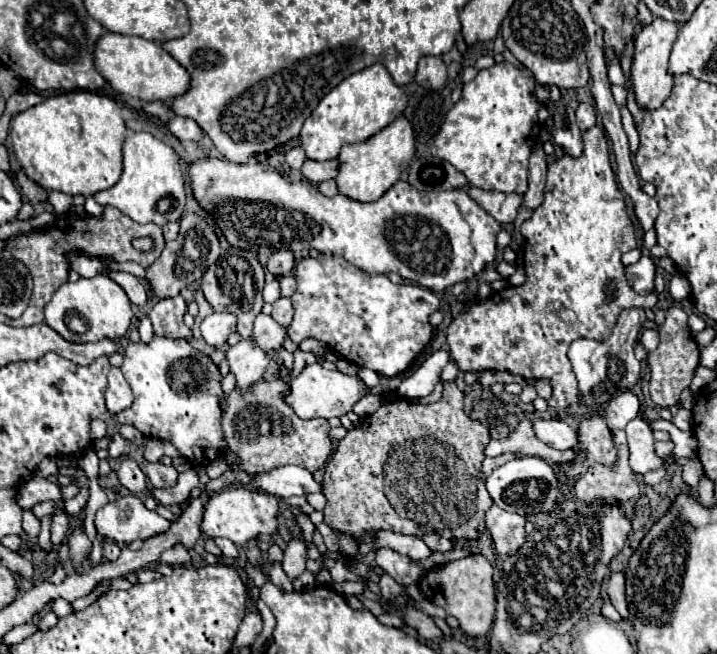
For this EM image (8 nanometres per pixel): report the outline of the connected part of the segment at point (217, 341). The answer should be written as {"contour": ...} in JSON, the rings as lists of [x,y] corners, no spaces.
{"contour":[[[223,311],[223,313],[211,313],[201,321],[201,337],[211,347],[225,345],[229,333],[235,331],[235,315]]]}

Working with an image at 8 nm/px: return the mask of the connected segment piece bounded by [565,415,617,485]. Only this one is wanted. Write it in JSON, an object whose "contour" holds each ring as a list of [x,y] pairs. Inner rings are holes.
{"contour":[[[593,415],[579,423],[577,445],[573,451],[581,455],[581,459],[577,459],[571,467],[565,467],[567,485],[573,485],[577,479],[581,479],[595,463],[601,463],[605,467],[613,467],[617,463],[613,433],[607,427],[603,415]]]}

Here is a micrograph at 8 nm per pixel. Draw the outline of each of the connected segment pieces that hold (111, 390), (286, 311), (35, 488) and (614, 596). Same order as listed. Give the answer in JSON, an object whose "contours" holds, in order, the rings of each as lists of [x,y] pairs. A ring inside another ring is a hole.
{"contours":[[[[111,367],[111,371],[109,371],[109,387],[105,393],[105,403],[113,415],[125,411],[133,403],[133,391],[131,391],[129,383],[125,381],[119,367]]],[[[281,297],[273,303],[273,313],[271,317],[281,325],[281,327],[289,327],[291,321],[293,321],[293,307],[291,307],[291,299],[287,297]]],[[[33,475],[31,479],[27,479],[21,487],[19,487],[19,505],[23,509],[27,507],[33,507],[35,503],[41,503],[41,501],[47,501],[47,499],[61,499],[61,489],[57,483],[53,481],[47,481],[39,475]]],[[[617,571],[609,575],[607,581],[607,595],[613,603],[613,607],[621,613],[621,617],[627,617],[627,601],[625,601],[625,573]]]]}

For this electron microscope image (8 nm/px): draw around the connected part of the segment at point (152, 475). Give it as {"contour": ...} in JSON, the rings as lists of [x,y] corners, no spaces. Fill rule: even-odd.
{"contour":[[[147,463],[145,465],[145,475],[149,477],[153,487],[161,487],[161,489],[169,489],[177,481],[175,467],[167,467],[163,463]]]}

